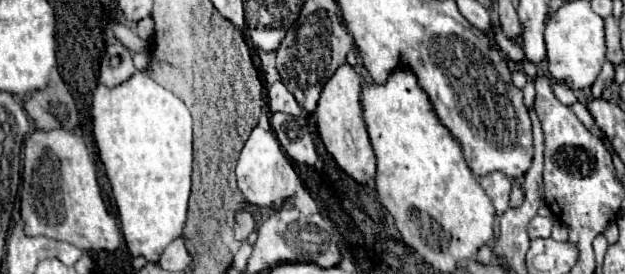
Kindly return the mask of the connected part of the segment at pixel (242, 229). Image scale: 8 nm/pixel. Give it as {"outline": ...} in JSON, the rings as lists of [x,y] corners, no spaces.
{"outline":[[[239,209],[235,211],[235,239],[239,241],[247,241],[249,233],[255,229],[255,221],[253,221],[253,215],[247,211],[247,209]]]}

